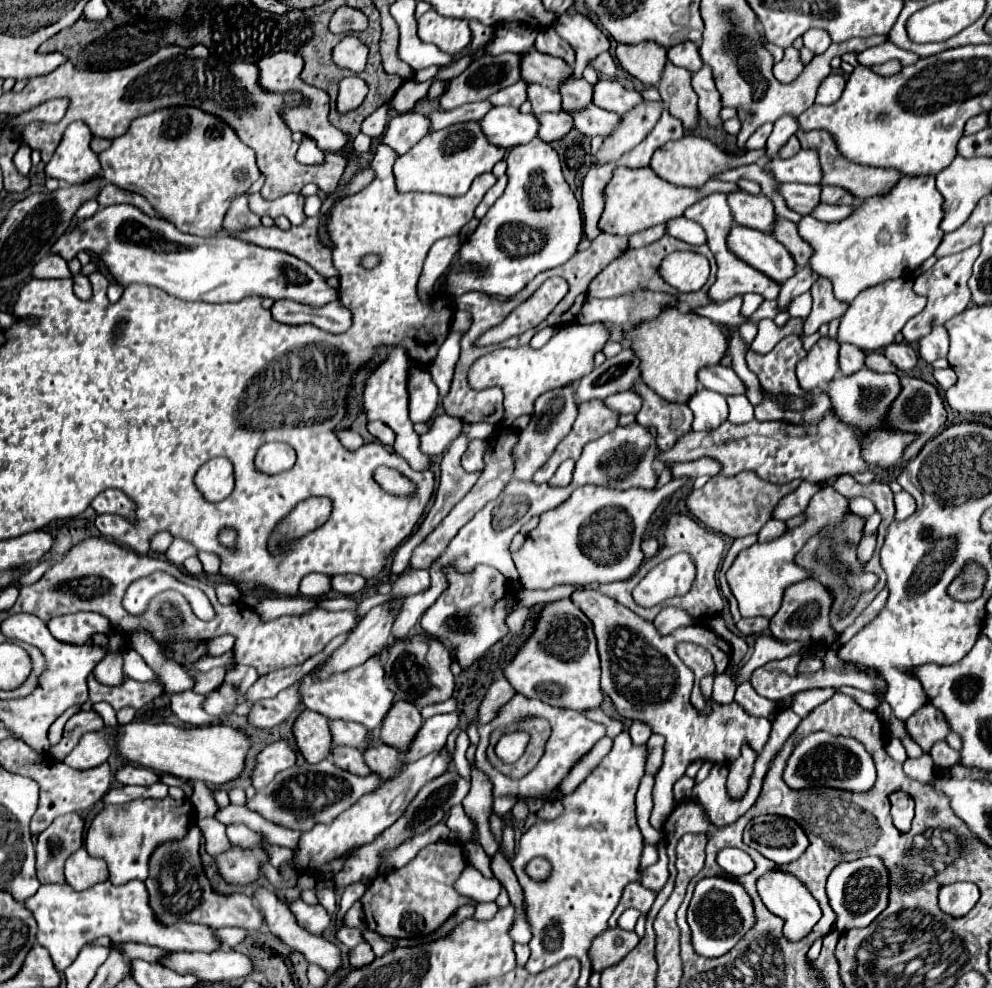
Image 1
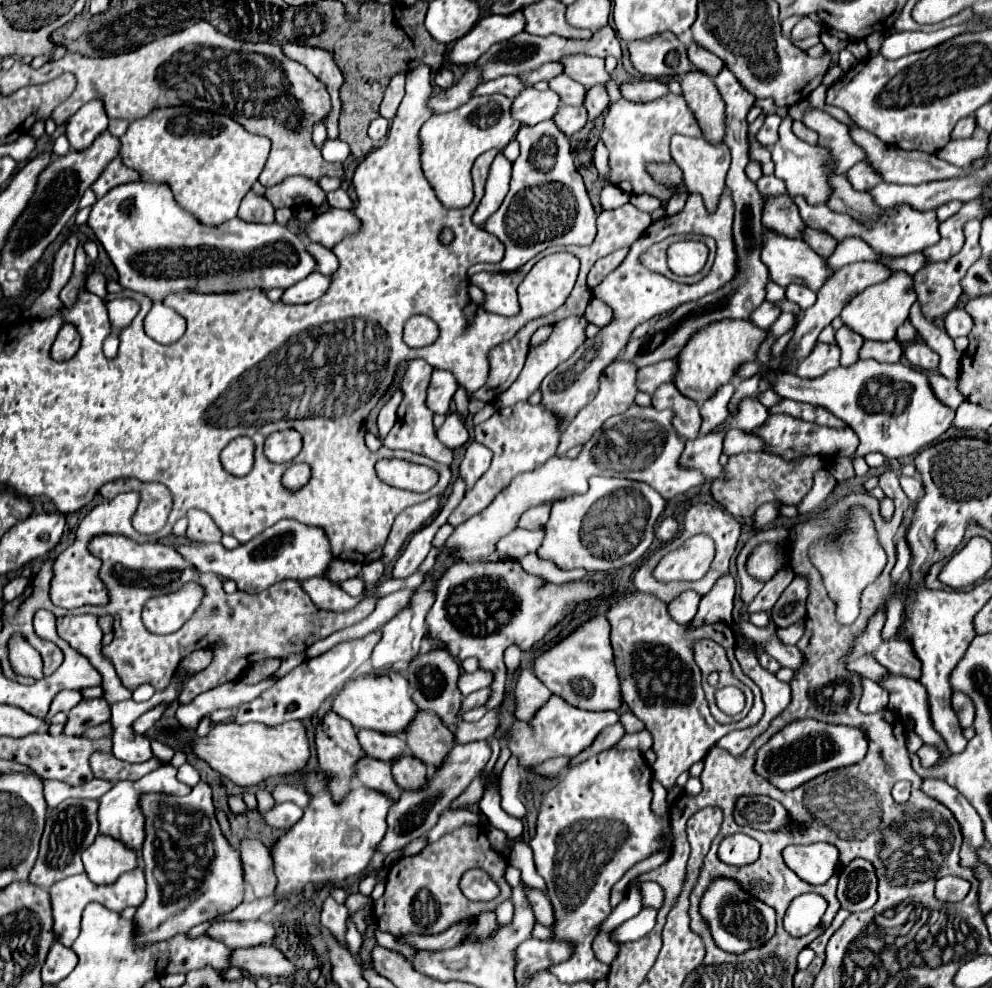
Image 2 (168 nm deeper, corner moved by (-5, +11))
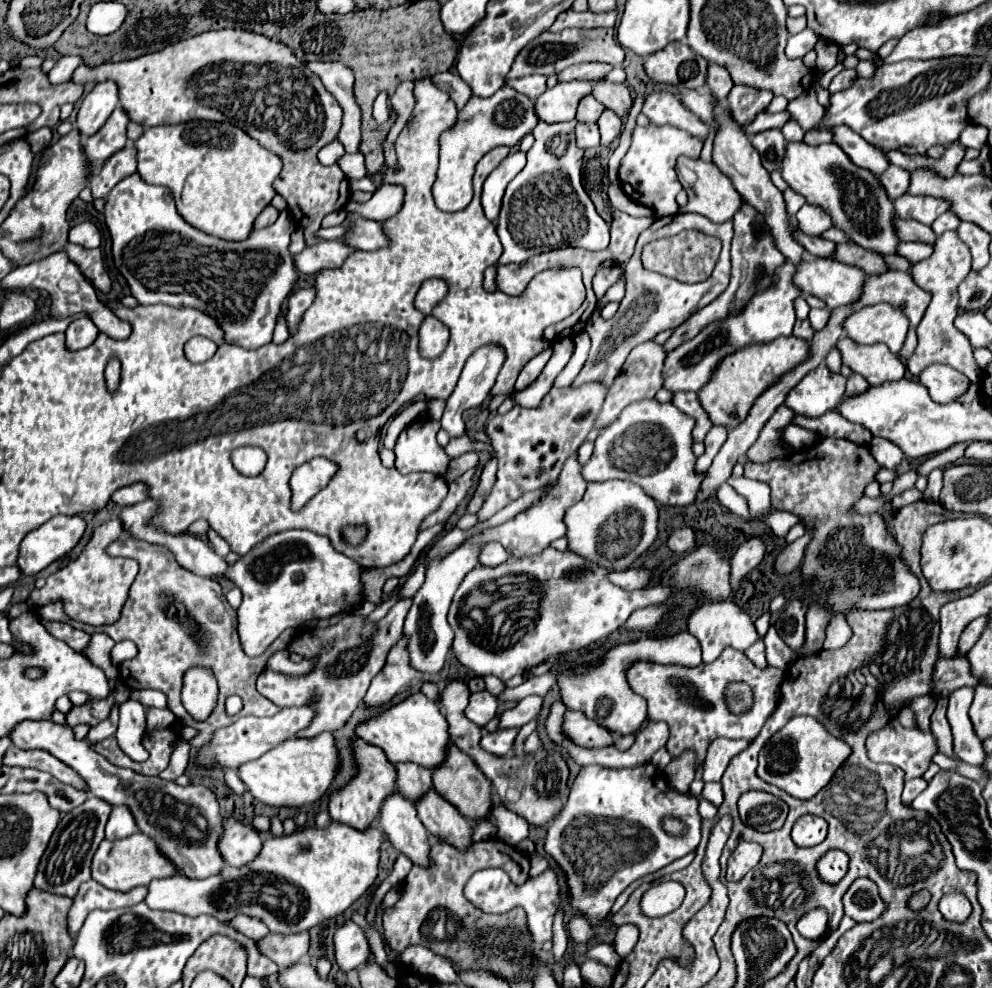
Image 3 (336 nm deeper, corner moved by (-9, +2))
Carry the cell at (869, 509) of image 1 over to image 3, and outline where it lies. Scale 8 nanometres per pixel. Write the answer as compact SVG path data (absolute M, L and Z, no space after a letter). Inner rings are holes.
M966 441L966 443L958 443L958 445L950 447L950 449L930 455L927 457L927 460L919 466L918 474L920 476L928 476L935 468L945 467L949 464L952 465L952 463L956 463L956 461L964 455L966 445L968 445L968 441Z

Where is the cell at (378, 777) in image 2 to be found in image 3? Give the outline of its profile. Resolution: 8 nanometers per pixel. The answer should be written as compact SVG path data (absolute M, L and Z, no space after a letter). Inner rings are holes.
M392 793L388 801L384 801L378 825L388 835L390 843L408 855L418 865L428 865L428 831L416 815L416 809L402 793Z

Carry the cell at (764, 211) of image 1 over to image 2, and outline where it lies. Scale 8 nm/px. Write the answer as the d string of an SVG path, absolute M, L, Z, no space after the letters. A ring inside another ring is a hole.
M788 194L784 196L772 196L772 200L766 198L764 206L764 226L780 236L798 238L806 230L806 224L802 222L796 204Z

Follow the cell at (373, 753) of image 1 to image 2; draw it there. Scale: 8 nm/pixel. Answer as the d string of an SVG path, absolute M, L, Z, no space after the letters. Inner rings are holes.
M404 756L404 760L392 764L392 774L402 790L420 790L428 782L426 764L414 756Z

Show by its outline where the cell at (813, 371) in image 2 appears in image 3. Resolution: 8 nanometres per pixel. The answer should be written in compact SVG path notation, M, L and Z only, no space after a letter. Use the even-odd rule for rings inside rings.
M824 363L812 369L786 397L786 407L790 407L798 415L808 415L808 417L818 417L830 409L836 409L840 405L840 397L846 391L846 377L840 373L832 373Z

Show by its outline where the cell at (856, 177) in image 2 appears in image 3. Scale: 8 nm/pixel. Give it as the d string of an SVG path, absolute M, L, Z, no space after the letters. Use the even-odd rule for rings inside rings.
M890 165L884 173L878 175L880 185L884 185L884 191L888 193L888 197L894 201L896 197L904 195L908 189L908 181L910 181L910 173L902 167L894 167Z

